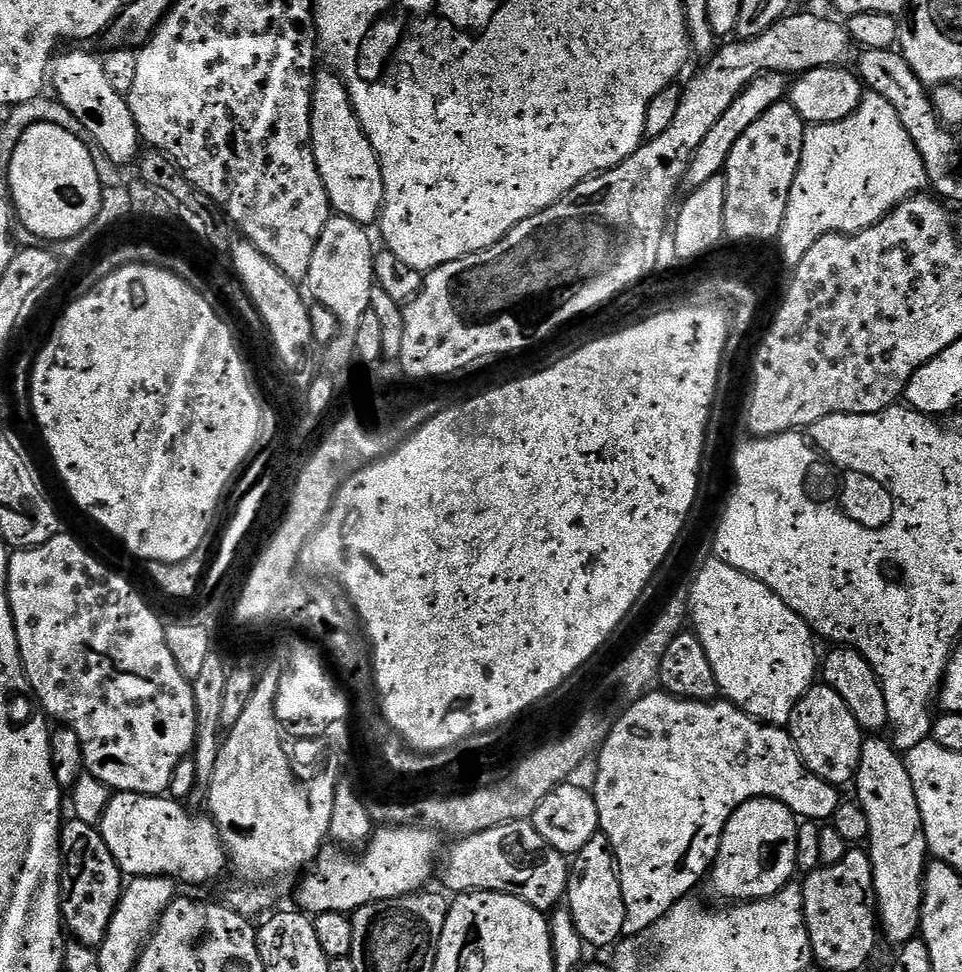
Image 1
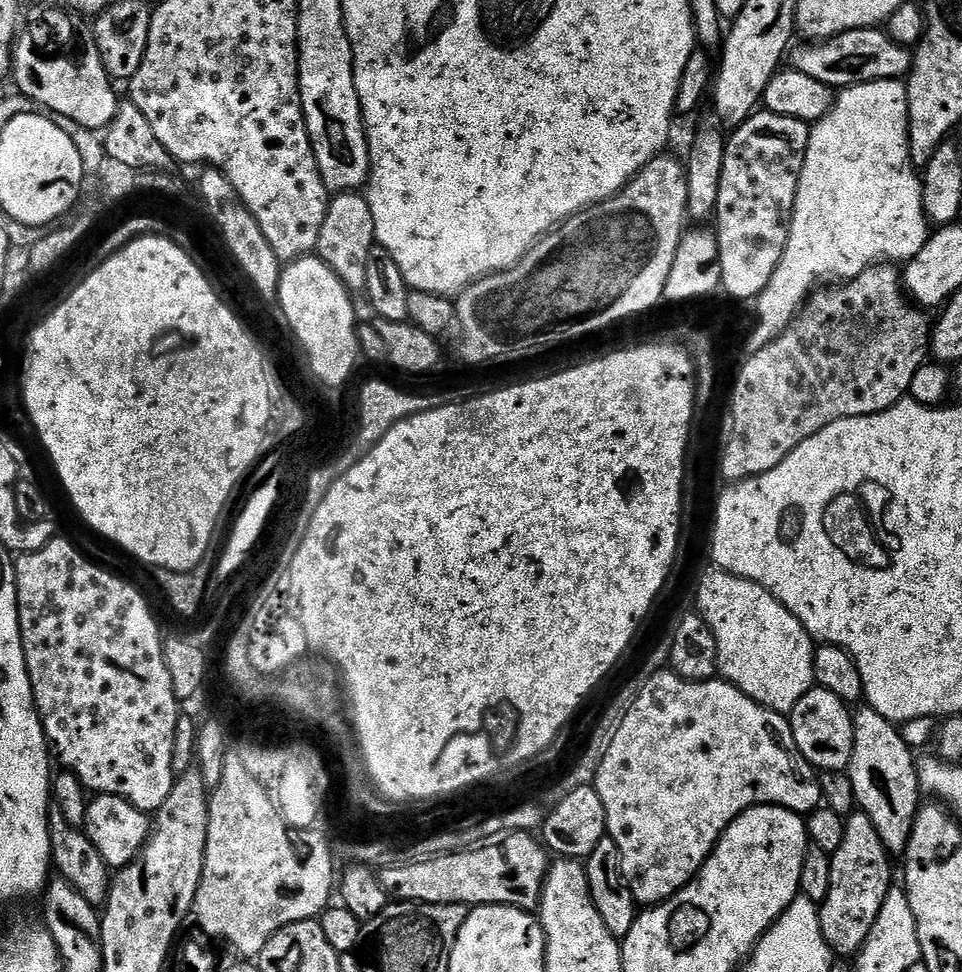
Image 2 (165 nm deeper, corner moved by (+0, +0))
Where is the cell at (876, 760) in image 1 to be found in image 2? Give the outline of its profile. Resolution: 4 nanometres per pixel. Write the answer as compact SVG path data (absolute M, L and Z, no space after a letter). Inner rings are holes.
M867 706L861 708L860 713L858 711L855 713L852 722L854 726L854 750L852 751L852 762L846 771L849 778L852 779L857 809L865 812L870 818L870 822L874 822L874 826L889 853L900 854L908 847L908 839L912 833L912 821L916 819L916 813L922 807L920 779L916 773L914 752L905 742L901 729L891 720L882 718L882 714L878 714L873 708Z

